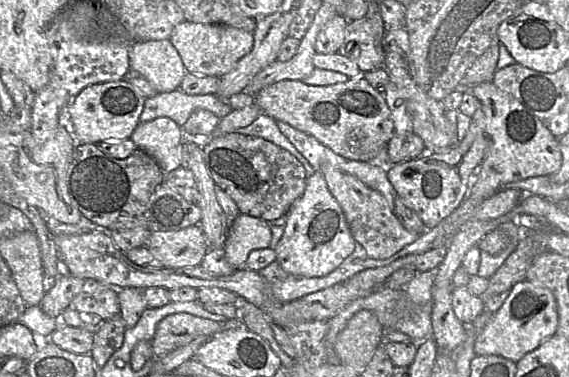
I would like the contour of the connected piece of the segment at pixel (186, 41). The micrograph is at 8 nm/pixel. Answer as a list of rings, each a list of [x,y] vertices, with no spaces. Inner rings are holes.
[[[184,21],[174,28],[169,40],[178,50],[187,72],[221,77],[229,73],[250,52],[254,34],[225,24]]]

